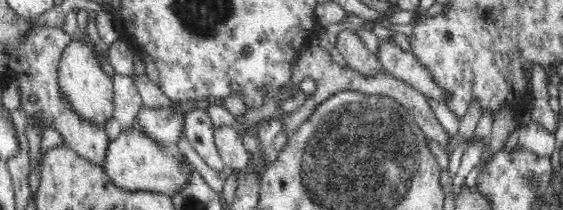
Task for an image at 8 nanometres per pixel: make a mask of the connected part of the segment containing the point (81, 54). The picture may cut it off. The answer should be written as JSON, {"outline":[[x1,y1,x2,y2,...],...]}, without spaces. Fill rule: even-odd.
{"outline":[[74,36,63,50,61,63,58,64,57,80,69,106,73,107,81,118,104,129,104,123,112,118,114,112,112,79,103,71,95,48,83,40,83,36]]}

